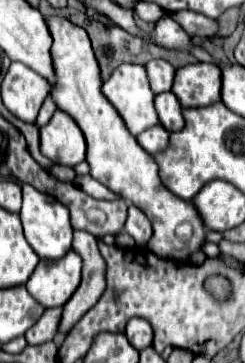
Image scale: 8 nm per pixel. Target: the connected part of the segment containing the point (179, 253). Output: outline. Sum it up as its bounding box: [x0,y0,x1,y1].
[46,17,206,259]

